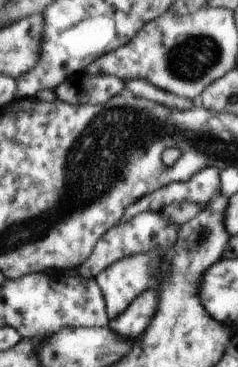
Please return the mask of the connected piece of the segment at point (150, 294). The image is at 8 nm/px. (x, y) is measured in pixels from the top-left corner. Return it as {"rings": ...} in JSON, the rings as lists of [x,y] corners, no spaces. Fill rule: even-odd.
{"rings":[[[150,286],[130,303],[126,311],[109,320],[108,329],[122,339],[136,339],[150,325],[158,307],[157,287]]]}

